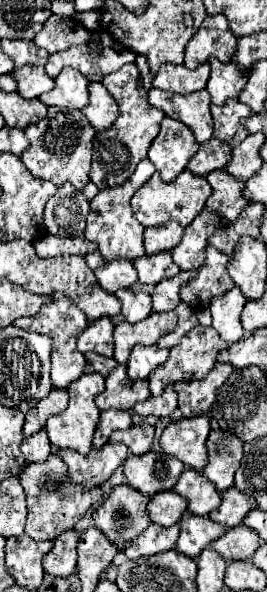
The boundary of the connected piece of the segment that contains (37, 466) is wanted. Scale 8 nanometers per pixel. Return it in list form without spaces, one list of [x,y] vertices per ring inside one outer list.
[[[52,452],[44,462],[34,462],[24,468],[20,474],[26,502],[28,502],[28,520],[26,520],[26,534],[32,540],[54,540],[64,530],[74,528],[74,524],[102,498],[102,490],[90,488],[86,490],[82,484],[76,484],[68,476],[68,468],[62,458]]]

